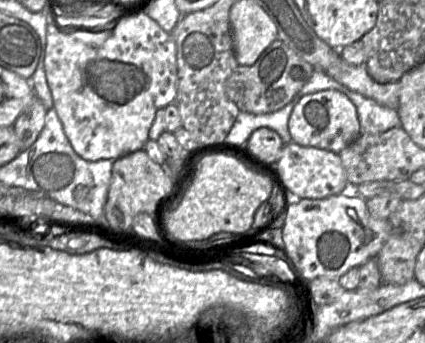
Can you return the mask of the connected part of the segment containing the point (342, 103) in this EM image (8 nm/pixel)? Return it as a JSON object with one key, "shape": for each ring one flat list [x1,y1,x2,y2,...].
{"shape":[[334,89,301,97,290,114,288,129,292,142,335,153,342,151,360,135,360,123,355,105,345,94]]}

